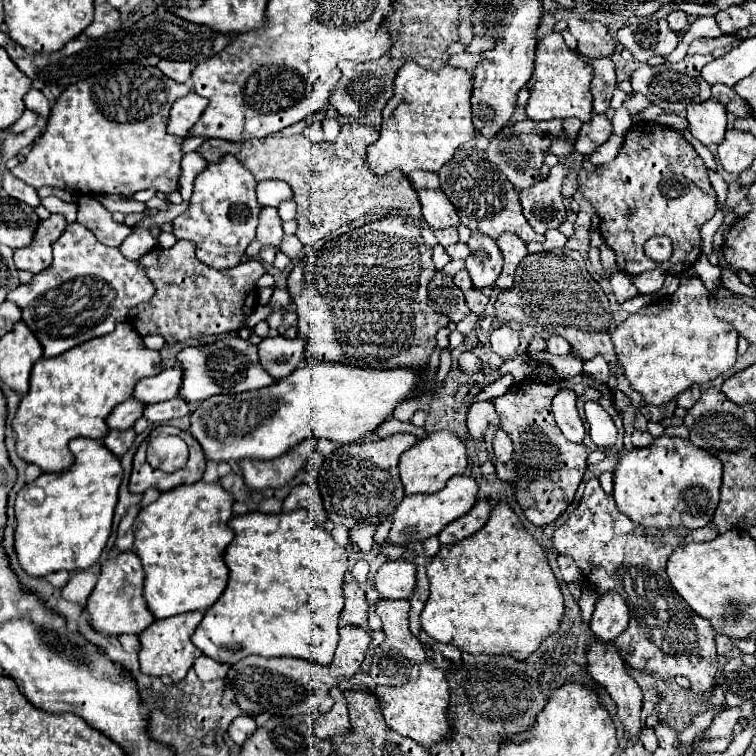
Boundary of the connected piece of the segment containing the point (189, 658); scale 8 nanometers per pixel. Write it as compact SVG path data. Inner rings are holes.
M194 611L194 613L184 613L184 615L174 615L168 619L156 619L148 629L144 629L138 637L140 637L140 669L144 669L148 675L154 677L164 677L170 675L172 681L180 681L186 677L188 669L194 665L194 661L202 655L202 651L190 641L190 635L194 633L196 625L202 621L202 613Z

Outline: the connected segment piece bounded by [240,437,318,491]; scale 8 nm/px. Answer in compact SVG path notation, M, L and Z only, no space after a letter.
M316 437L304 439L296 447L286 451L284 455L280 455L276 459L268 459L268 461L242 459L240 467L242 467L246 485L252 489L258 489L258 491L286 485L288 481L294 479L298 469L312 457L312 453L316 451L316 443L318 443Z

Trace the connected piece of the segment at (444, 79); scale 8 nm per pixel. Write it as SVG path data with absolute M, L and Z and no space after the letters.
M406 63L394 81L394 95L386 103L380 127L380 139L368 149L368 163L376 175L400 169L406 175L414 169L436 173L452 155L474 137L470 115L472 73L456 67L440 71L424 69L416 63Z

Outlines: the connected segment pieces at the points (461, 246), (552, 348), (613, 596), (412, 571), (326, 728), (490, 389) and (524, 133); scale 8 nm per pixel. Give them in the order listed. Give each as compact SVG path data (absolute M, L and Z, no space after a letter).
M456 243L456 245L450 245L446 247L446 253L452 257L452 259L466 259L470 255L470 249L466 243Z
M548 337L546 345L548 345L548 351L554 355L568 355L570 353L570 343L560 337Z
M610 591L596 601L590 629L600 641L610 643L628 627L628 619L626 601L616 591Z
M386 561L374 575L374 587L384 599L408 599L416 583L416 567L410 561Z
M334 687L330 691L330 695L334 697L334 707L332 711L320 715L316 721L314 721L314 729L316 729L316 735L320 739L328 739L328 737L334 737L334 735L344 735L350 731L350 721L348 721L348 703L346 703L346 697L344 693Z
M504 375L504 377L500 377L496 383L484 387L484 391L482 391L480 395L476 395L476 399L492 399L492 397L500 397L500 395L504 395L514 383L516 383L516 379L514 379L512 375Z
M532 119L512 123L504 127L504 131L500 131L496 139L490 141L486 155L488 155L488 161L492 161L516 189L526 189L526 187L532 187L532 183L538 183L540 179L538 169L544 165L544 157L548 155L548 147L556 139L556 135L560 135L560 121L556 119L544 121L544 123L540 121L536 123Z

